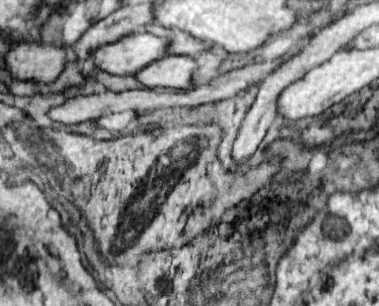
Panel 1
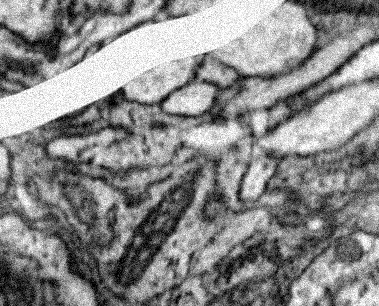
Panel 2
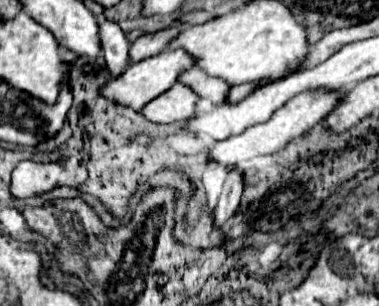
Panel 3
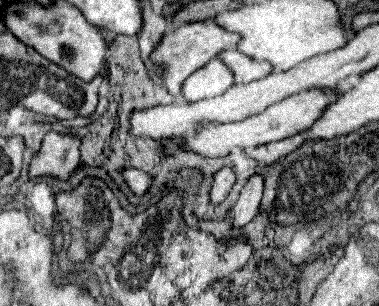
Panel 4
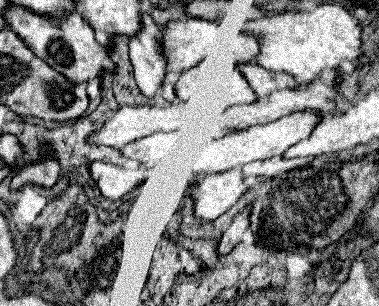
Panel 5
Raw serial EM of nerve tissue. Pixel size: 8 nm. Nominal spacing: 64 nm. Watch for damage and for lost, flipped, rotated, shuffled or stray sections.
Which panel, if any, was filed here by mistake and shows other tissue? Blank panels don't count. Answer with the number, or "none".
none

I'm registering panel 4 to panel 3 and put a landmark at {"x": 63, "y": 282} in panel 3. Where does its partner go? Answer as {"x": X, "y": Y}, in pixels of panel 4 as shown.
{"x": 83, "y": 261}

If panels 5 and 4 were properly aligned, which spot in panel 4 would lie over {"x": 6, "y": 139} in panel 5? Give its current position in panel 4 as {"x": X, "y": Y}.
{"x": 24, "y": 145}

